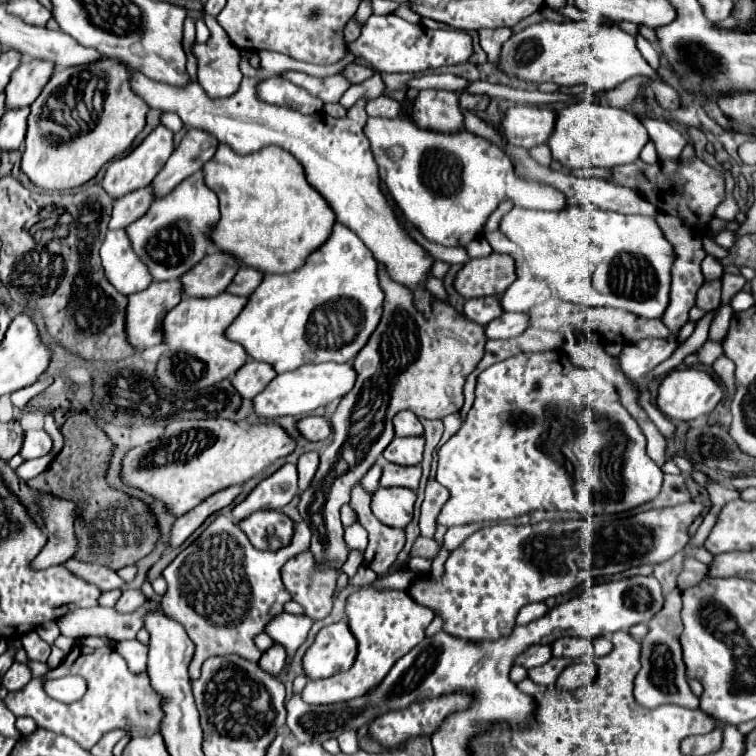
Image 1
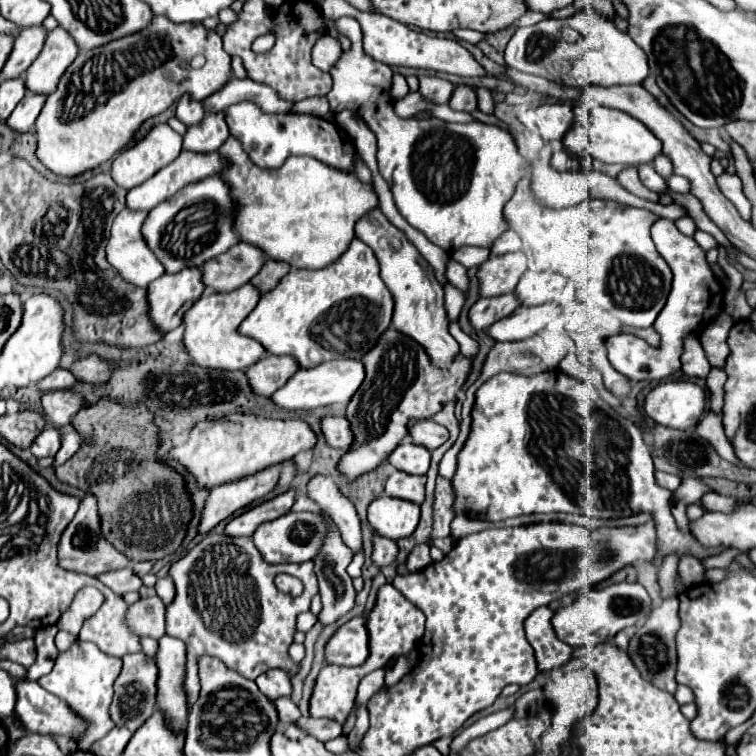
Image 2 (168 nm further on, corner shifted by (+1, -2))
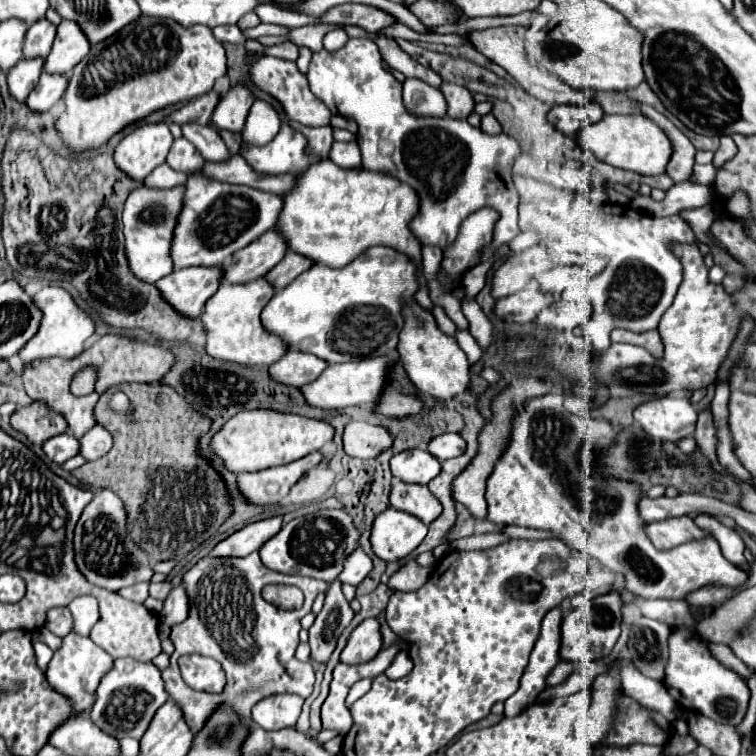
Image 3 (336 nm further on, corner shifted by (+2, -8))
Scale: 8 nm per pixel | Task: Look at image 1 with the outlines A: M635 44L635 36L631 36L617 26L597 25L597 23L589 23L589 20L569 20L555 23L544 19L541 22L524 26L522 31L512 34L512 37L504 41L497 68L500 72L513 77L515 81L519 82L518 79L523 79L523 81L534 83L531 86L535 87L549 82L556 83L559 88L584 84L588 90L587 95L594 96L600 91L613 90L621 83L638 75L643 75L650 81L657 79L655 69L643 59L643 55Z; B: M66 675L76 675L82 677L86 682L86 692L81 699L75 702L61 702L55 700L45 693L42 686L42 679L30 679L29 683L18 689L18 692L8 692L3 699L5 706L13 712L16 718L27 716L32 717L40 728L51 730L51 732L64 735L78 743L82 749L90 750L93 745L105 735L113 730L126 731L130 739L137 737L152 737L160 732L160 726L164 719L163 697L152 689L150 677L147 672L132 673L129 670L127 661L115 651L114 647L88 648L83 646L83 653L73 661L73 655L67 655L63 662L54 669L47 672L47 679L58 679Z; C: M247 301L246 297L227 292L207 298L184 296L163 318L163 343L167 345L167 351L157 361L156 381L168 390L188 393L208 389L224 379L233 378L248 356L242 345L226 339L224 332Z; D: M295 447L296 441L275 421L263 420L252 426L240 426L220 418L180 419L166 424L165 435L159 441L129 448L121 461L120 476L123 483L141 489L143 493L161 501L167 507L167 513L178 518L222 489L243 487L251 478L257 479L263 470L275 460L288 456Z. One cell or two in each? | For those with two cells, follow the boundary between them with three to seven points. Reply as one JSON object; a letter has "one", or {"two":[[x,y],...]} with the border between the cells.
{"A":"one","B":"one","C":"one","D":"one"}

